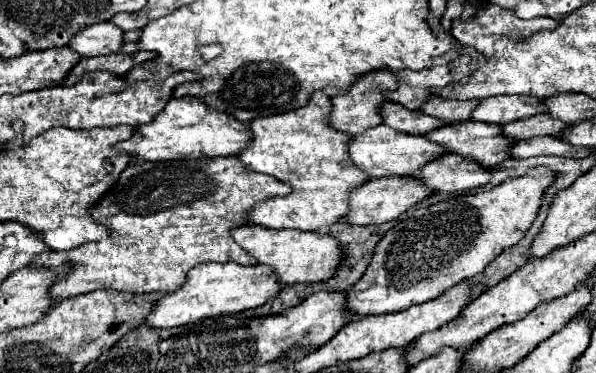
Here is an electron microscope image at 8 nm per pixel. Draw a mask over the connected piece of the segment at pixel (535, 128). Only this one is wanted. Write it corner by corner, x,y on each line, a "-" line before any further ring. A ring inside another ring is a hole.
540,114
540,116
532,116
532,118
524,118
524,120
514,120
512,124
504,124
500,126
504,136
514,138
514,140
522,140
522,138
532,138
532,136
556,136
560,132
560,128
566,128
564,122
556,122
554,118

